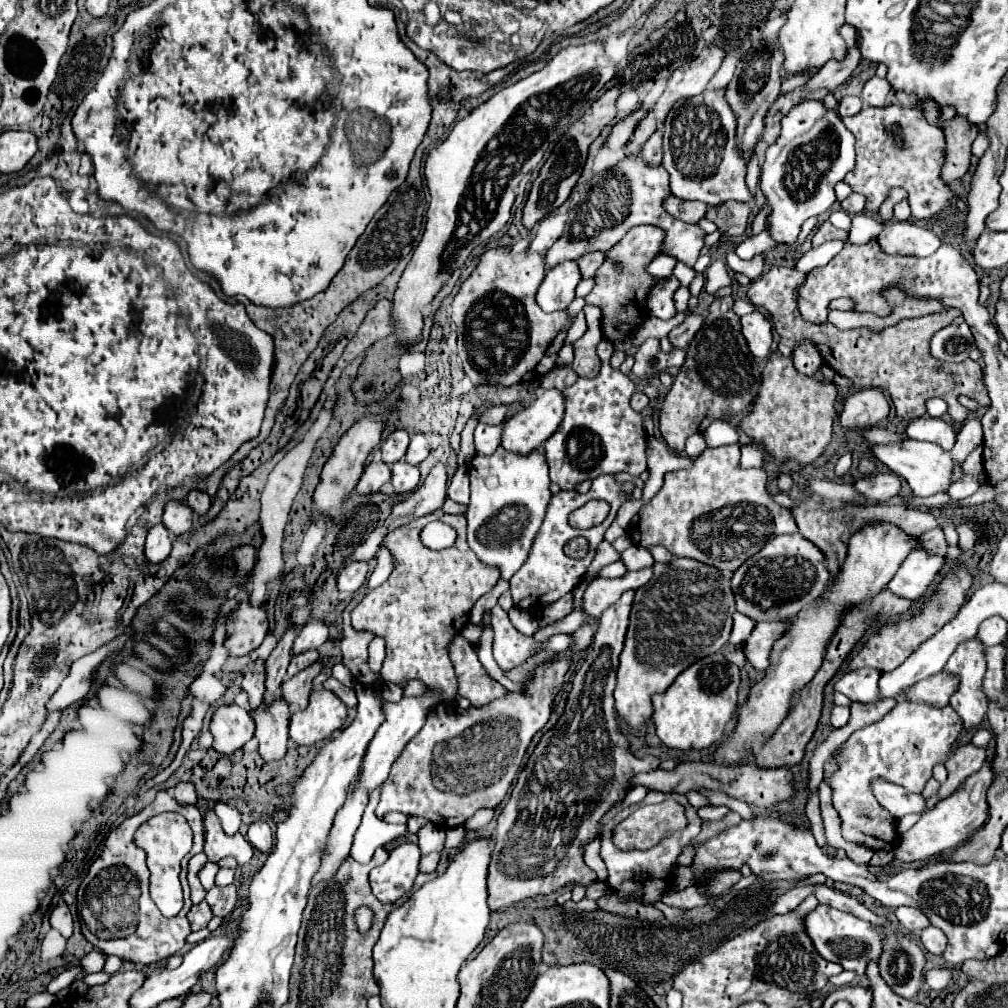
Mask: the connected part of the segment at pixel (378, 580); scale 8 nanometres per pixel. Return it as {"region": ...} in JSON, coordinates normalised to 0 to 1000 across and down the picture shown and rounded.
{"region":[[[378,543],[374,551],[374,561],[364,576],[364,583],[369,585],[380,579],[390,566],[389,553],[385,545]]]}

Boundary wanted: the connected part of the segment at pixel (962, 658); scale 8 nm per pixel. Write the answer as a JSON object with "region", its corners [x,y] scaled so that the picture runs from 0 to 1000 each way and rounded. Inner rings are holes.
{"region":[[[969,632],[961,634],[961,638],[953,638],[953,642],[945,646],[938,666],[953,672],[953,682],[947,686],[943,701],[951,707],[959,723],[967,723],[979,707],[979,693],[973,686],[973,674],[977,672],[977,642],[969,638]]]}

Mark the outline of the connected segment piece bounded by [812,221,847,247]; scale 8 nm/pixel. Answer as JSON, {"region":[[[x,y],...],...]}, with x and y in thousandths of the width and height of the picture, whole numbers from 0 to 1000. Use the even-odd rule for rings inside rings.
{"region":[[[816,219],[813,223],[813,227],[809,229],[809,233],[807,233],[806,245],[812,245],[820,239],[828,237],[838,237],[838,235],[840,235],[840,229],[834,229],[834,227],[827,225],[822,219]]]}

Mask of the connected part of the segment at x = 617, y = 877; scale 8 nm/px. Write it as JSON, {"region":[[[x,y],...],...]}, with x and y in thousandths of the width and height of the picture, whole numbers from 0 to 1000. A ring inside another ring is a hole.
{"region":[[[644,785],[644,789],[634,797],[634,799],[626,799],[618,805],[614,805],[608,813],[604,813],[602,816],[598,816],[596,820],[596,852],[600,854],[600,860],[604,864],[604,880],[608,884],[612,884],[612,888],[616,890],[628,890],[630,894],[642,898],[642,896],[648,896],[648,894],[654,894],[656,886],[666,878],[664,876],[664,866],[668,866],[670,862],[670,852],[672,848],[676,846],[678,840],[684,838],[684,834],[695,824],[695,813],[691,811],[691,803],[686,801],[680,793],[680,789],[670,789],[670,787],[656,787],[656,785]],[[656,793],[672,793],[672,797],[676,797],[680,801],[680,809],[684,809],[684,820],[676,822],[676,824],[668,824],[668,828],[660,828],[660,832],[656,832],[656,836],[652,840],[648,840],[643,843],[628,843],[628,844],[616,844],[612,840],[608,840],[606,836],[606,826],[608,826],[608,820],[612,816],[616,816],[626,805],[630,805],[632,801],[638,801],[638,799],[644,799],[644,797],[656,797]]]}

